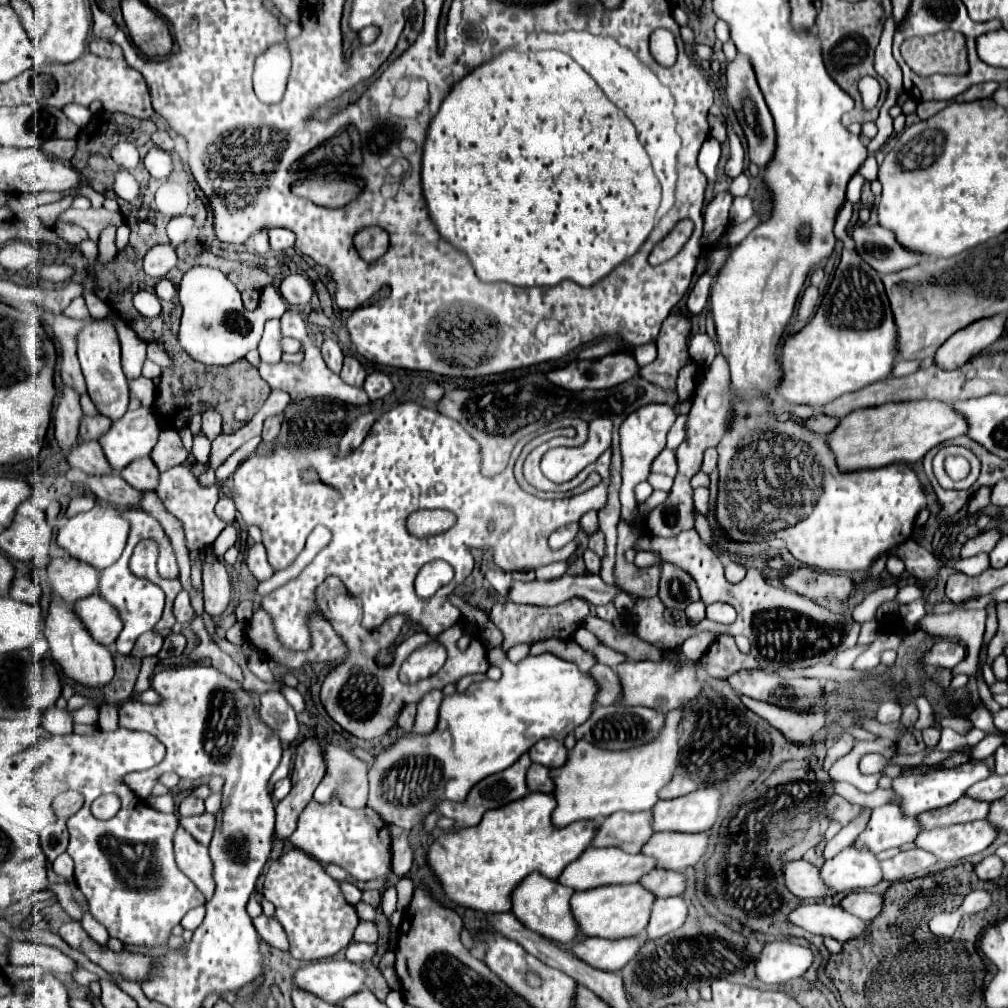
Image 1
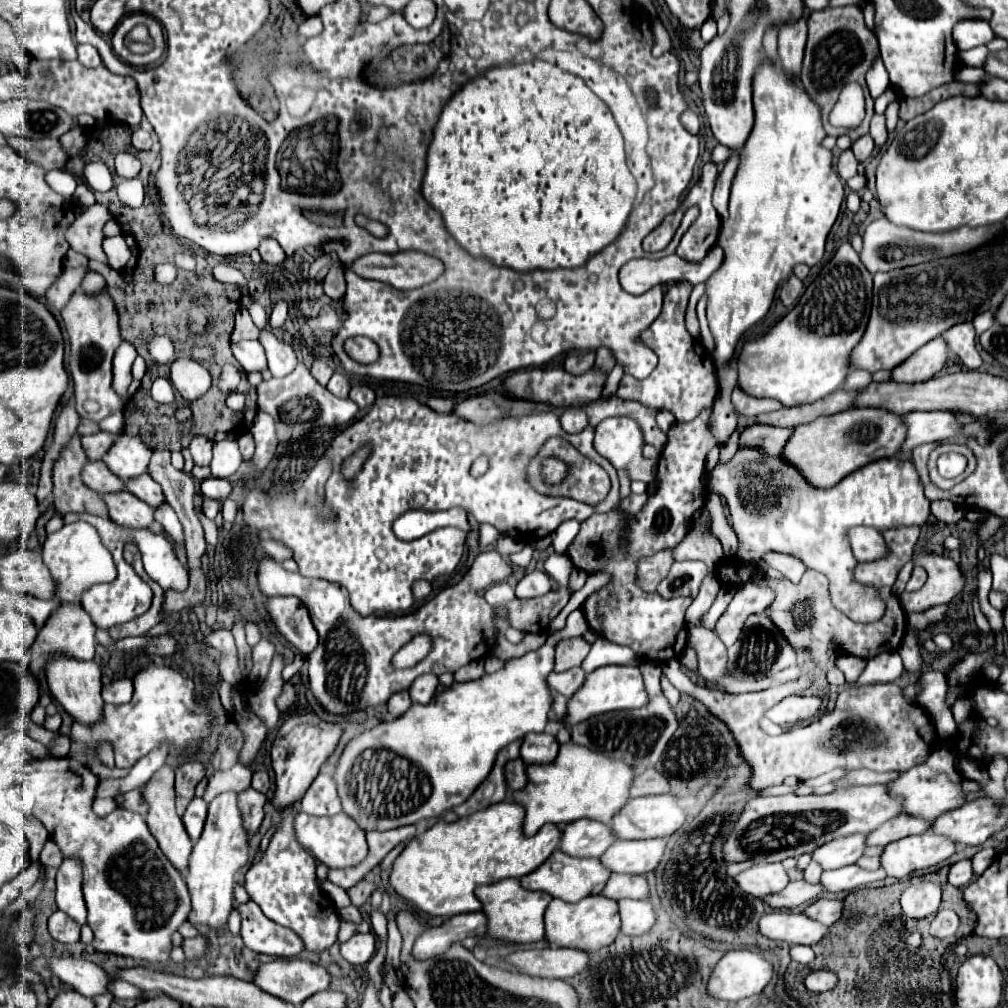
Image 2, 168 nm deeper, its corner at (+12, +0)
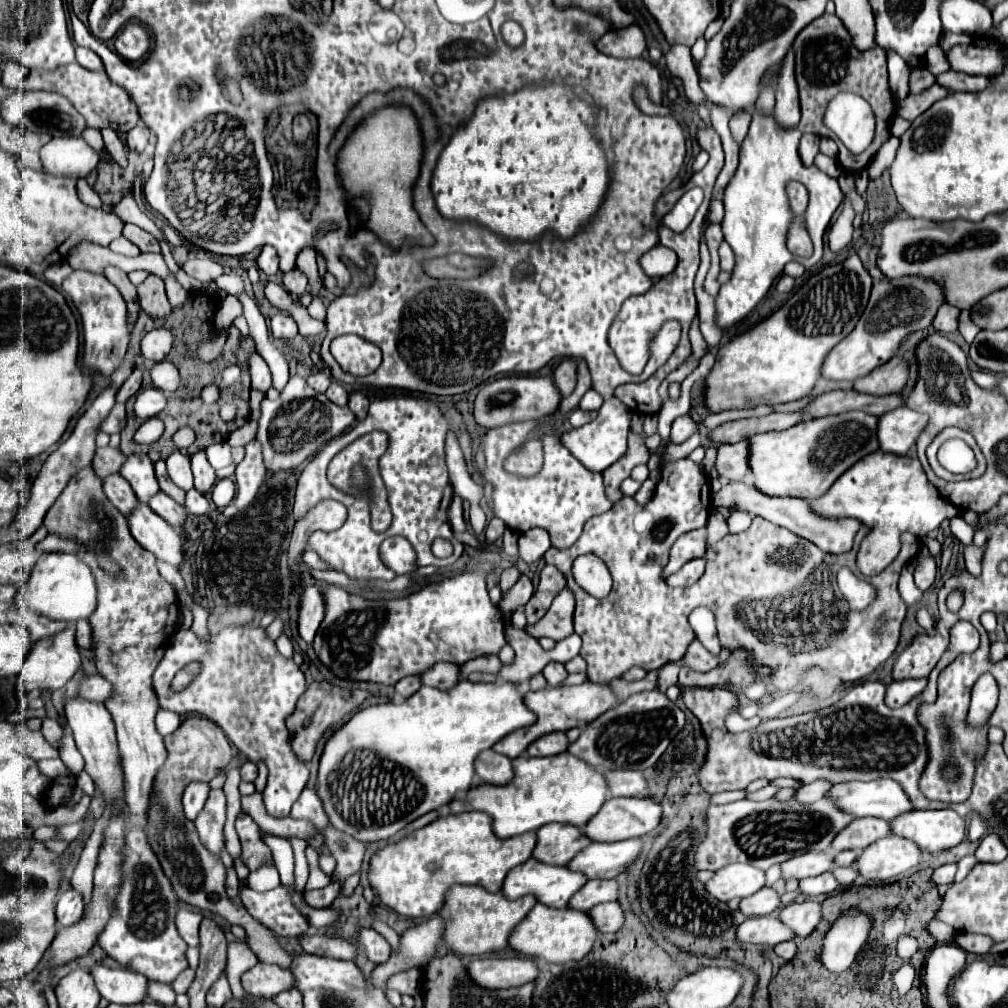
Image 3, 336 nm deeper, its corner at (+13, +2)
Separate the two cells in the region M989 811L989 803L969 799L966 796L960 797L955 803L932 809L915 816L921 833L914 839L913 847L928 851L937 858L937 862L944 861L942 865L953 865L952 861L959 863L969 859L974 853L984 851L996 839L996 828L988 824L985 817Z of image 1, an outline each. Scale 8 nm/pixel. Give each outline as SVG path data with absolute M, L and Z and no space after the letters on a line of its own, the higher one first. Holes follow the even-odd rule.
M962 796L955 803L951 803L951 805L925 811L925 813L920 813L915 818L920 830L927 831L985 819L988 811L989 803Z
M981 819L921 831L914 839L913 847L933 854L938 863L944 861L942 865L953 865L952 861L959 863L958 859L963 861L964 857L969 859L974 853L983 852L998 834L988 820Z

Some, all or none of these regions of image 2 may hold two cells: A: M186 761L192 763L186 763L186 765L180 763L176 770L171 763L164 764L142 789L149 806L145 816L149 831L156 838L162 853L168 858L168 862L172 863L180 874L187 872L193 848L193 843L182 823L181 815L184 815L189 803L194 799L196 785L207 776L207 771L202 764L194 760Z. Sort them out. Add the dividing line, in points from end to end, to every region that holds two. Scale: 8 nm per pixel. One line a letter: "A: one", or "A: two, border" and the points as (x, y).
A: two, border (175, 770), (174, 808), (180, 816)

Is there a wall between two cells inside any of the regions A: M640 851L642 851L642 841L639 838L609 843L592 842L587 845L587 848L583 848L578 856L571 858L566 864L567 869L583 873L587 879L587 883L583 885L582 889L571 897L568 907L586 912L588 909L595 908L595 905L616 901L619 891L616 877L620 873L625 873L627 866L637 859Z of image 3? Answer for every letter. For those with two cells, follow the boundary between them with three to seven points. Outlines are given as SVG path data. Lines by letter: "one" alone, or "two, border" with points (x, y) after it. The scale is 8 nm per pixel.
A: two, border (615, 879), (593, 878), (587, 880)

